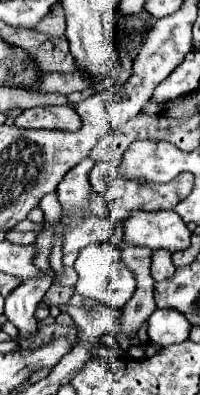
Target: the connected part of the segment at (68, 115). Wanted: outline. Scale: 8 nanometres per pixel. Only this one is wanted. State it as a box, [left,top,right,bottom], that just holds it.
[16,107,82,131]

